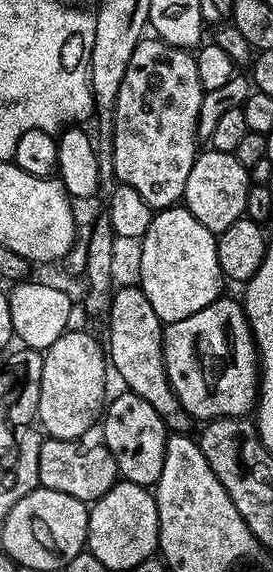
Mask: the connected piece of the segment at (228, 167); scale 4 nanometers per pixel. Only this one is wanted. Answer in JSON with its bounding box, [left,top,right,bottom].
[184,149,251,236]

